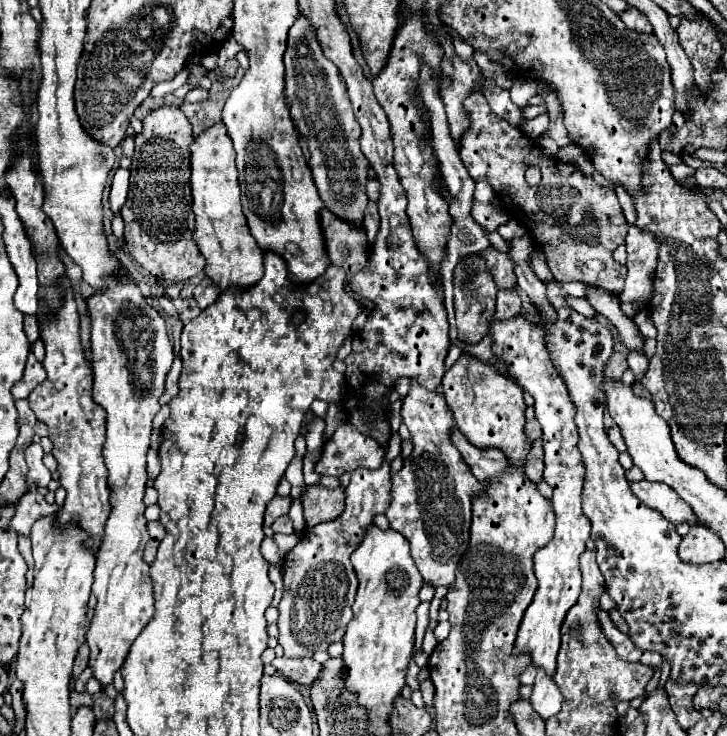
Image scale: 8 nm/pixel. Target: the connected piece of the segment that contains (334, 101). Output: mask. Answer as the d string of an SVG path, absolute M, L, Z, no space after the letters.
M300 14L298 20L292 24L288 32L288 48L284 54L284 64L286 64L286 98L290 100L290 114L292 120L296 122L296 128L300 136L306 140L308 150L310 150L310 170L318 188L318 194L324 202L324 206L340 220L348 222L350 226L362 228L364 224L364 210L368 206L368 196L366 196L366 184L368 184L368 170L370 162L360 150L360 124L356 122L352 102L346 94L344 78L336 64L324 56L324 50L318 42L316 30L312 28L310 20Z

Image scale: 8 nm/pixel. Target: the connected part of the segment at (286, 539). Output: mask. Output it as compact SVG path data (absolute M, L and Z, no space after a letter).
M275 534L273 539L277 544L282 556L285 556L299 542L298 538L293 534Z

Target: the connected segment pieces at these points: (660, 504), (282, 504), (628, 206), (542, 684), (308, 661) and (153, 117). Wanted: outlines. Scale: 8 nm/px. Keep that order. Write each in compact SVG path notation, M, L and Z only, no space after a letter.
M640 480L640 482L630 482L630 488L632 488L634 496L638 496L646 506L658 510L670 522L698 524L690 506L686 506L686 502L682 502L682 498L678 498L678 494L674 494L674 490L670 486L666 486L662 482Z
M280 496L272 498L270 504L268 504L268 508L266 508L266 514L264 514L264 526L272 526L272 522L274 522L278 516L288 514L290 502L292 502L290 496L288 496L288 498L280 498Z
M616 186L616 194L620 198L620 206L622 206L622 212L624 212L624 218L626 222L632 226L636 224L636 208L634 208L634 200L630 200L632 196L622 188L622 186Z
M538 666L538 676L534 682L530 702L542 718L550 718L550 716L558 714L562 708L562 692L558 690L556 682L540 666Z
M274 658L272 666L276 668L278 674L288 678L290 682L302 684L302 686L312 686L314 680L322 672L322 664L318 664L314 658Z
M156 108L144 118L142 134L136 134L136 152L132 156L132 176L128 200L122 208L126 224L124 240L134 260L144 266L150 274L166 282L186 282L204 270L204 258L194 242L194 212L192 212L192 190L190 190L190 152L192 126L178 108Z

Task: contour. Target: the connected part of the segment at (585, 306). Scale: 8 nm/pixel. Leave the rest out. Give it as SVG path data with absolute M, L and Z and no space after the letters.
M568 296L568 302L570 302L570 306L576 310L576 312L580 312L582 316L594 316L596 314L596 310L584 300L584 298L576 298L576 296Z

